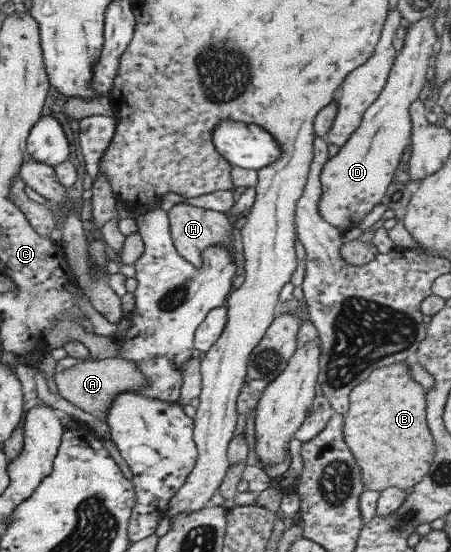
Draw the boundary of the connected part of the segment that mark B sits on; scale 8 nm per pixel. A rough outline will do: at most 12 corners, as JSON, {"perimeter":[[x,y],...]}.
{"perimeter":[[404,361],[349,395],[365,490],[409,489],[435,459]]}

